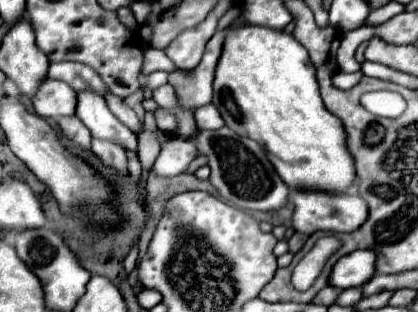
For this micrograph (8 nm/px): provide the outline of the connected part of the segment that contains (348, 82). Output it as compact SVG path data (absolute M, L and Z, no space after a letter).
M361 70L350 74L339 71L333 76L333 85L341 90L347 90L355 86L362 76Z

